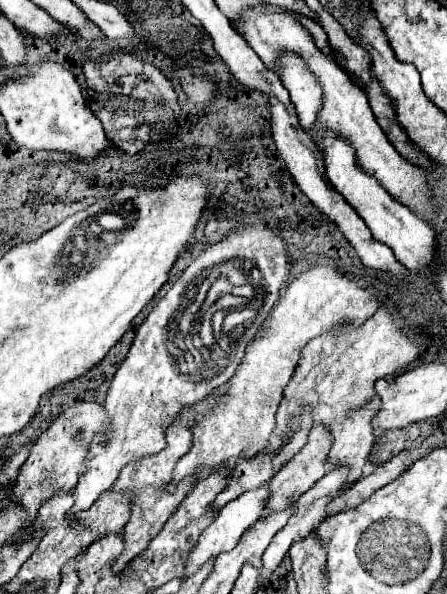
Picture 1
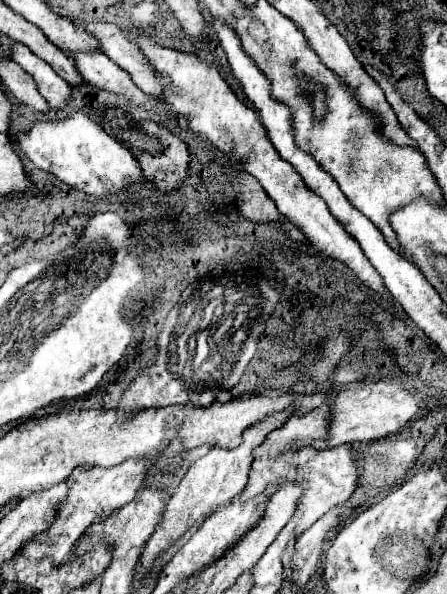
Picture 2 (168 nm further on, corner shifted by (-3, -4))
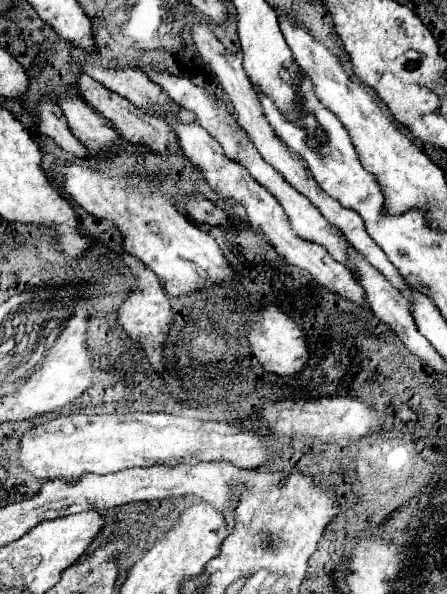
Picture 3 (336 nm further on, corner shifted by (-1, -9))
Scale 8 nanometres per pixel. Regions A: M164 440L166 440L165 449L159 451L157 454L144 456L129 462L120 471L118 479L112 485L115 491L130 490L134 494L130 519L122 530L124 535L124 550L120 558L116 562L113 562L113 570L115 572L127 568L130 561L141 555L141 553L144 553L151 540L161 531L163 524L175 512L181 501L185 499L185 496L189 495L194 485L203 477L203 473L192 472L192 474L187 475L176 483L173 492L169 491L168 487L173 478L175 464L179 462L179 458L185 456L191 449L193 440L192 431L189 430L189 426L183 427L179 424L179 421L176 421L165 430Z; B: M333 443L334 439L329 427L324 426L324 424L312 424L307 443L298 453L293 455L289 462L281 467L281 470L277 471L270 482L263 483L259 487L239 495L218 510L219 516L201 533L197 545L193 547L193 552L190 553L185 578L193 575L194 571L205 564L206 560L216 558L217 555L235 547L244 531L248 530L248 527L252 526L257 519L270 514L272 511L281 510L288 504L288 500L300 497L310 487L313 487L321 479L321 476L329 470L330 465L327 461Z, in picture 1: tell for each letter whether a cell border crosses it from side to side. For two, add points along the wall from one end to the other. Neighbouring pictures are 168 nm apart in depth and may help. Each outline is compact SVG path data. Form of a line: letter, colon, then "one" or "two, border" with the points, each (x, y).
A: one
B: two, border (270, 482), (270, 493), (262, 510), (262, 515)

